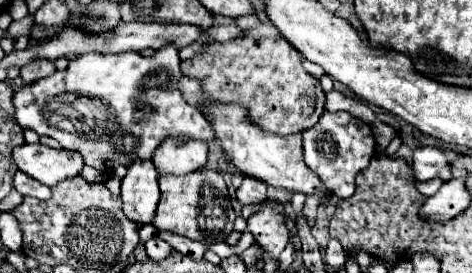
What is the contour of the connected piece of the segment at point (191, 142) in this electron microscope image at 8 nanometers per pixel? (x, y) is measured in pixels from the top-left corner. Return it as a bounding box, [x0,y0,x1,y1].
[151,139,207,175]

